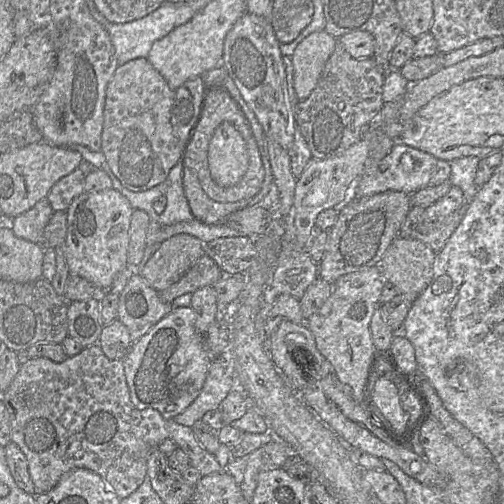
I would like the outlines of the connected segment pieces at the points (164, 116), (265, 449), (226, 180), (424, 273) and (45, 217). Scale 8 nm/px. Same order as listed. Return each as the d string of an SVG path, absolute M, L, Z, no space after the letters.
M137 58L119 65L106 88L101 151L113 174L131 191L145 191L160 183L181 159L185 146L174 134L171 109L175 101L173 90L147 58Z
M271 441L257 450L237 459L231 459L226 471L234 478L245 499L251 501L260 472L281 469L293 452L284 441Z
M229 122L220 124L209 143L208 163L211 177L222 187L237 184L249 166L247 145Z
M397 237L379 267L385 283L392 284L397 294L415 301L432 281L436 255L419 240Z
M43 198L33 208L12 219L10 226L17 237L43 245L44 229L53 213L48 198Z

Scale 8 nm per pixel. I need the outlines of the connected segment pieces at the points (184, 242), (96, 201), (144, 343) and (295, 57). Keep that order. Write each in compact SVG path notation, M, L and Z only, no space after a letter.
M181 233L163 241L149 260L140 266L141 276L157 292L176 283L205 254L205 244Z
M114 188L85 191L73 199L67 212L65 258L70 274L93 283L100 294L105 293L115 276L127 266L129 229L133 207Z
M174 307L124 357L124 371L133 406L152 408L166 419L182 413L200 394L212 363L204 340L195 330L197 313L191 307Z
M322 30L310 34L296 47L291 58L294 90L299 101L308 98L316 87L337 43L337 38Z

